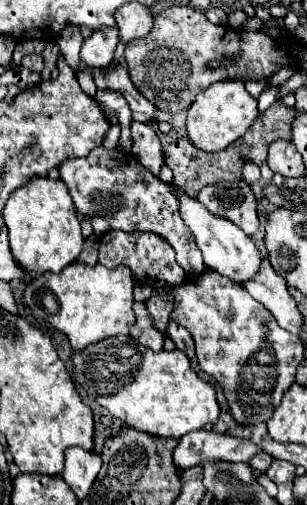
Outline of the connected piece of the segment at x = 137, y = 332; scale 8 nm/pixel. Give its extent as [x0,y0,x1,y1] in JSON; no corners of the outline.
[130,302,164,352]

